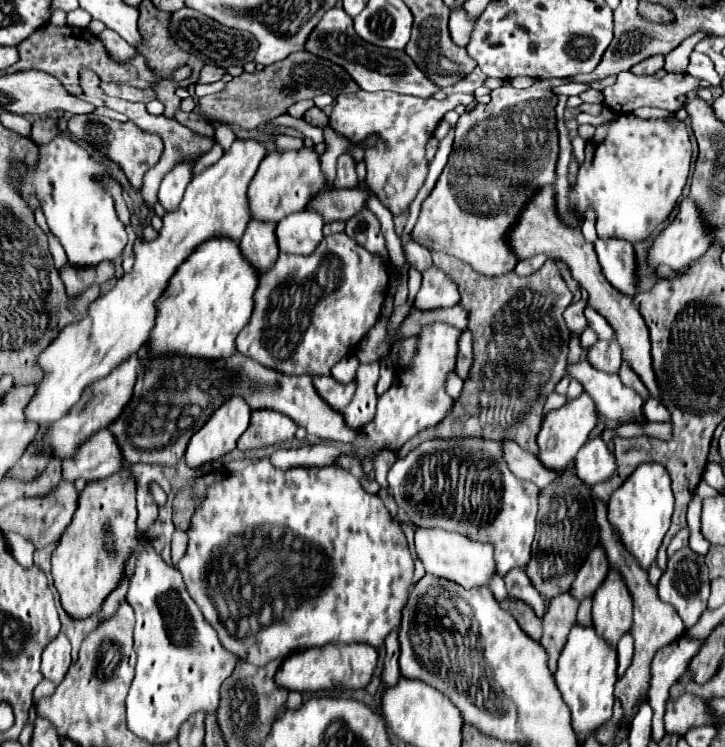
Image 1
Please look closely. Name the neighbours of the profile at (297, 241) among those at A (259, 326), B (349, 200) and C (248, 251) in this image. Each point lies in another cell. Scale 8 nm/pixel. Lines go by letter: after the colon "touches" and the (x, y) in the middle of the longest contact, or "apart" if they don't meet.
A: touches (302, 254)
B: touches (318, 213)
C: touches (276, 238)

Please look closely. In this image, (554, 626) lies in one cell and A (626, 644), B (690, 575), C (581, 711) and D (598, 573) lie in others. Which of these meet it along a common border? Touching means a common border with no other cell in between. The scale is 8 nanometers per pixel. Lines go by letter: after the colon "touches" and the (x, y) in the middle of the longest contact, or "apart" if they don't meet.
A: apart
B: apart
C: touches (562, 648)
D: touches (574, 596)

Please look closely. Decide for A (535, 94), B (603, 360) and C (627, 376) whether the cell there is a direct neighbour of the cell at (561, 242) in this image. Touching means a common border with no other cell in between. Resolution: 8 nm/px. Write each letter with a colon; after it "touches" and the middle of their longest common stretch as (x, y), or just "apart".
A: touches (519, 218)
B: touches (620, 347)
C: touches (638, 376)

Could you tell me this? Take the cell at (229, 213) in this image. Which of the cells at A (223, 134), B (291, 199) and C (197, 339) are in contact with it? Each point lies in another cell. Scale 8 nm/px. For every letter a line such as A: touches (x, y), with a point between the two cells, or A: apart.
A: touches (230, 145)
B: touches (249, 185)
C: touches (174, 274)

